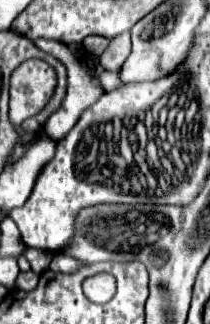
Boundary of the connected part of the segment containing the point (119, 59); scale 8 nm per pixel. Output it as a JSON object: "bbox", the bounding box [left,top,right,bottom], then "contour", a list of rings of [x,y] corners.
{"bbox":[99,32,131,72],"contour":[[[125,32],[119,38],[112,38],[110,40],[109,46],[99,57],[99,63],[105,70],[119,72],[123,62],[127,60],[129,52],[131,52],[131,40],[129,40],[129,34]]]}

